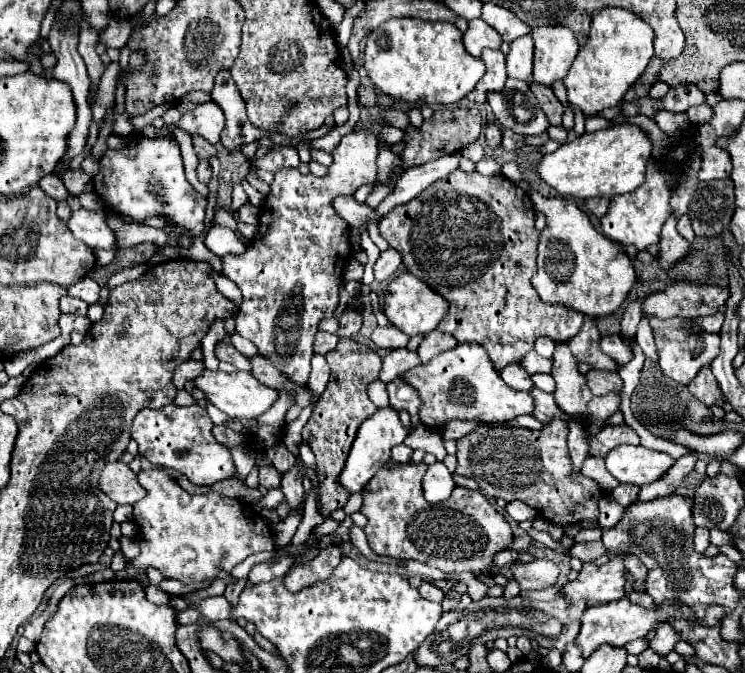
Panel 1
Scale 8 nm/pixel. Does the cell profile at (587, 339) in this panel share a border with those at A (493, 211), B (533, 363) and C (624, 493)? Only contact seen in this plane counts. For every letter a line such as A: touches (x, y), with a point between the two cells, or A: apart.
A: touches (577, 332)
B: apart
C: apart

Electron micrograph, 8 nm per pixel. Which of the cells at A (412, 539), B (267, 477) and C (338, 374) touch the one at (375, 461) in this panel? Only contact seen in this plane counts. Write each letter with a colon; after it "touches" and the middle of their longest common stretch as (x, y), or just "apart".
A: touches (371, 478)
B: apart
C: touches (349, 452)

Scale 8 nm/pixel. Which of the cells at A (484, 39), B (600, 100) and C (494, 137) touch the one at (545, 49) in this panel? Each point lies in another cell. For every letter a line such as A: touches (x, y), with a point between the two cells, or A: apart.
A: apart
B: touches (572, 63)
C: apart

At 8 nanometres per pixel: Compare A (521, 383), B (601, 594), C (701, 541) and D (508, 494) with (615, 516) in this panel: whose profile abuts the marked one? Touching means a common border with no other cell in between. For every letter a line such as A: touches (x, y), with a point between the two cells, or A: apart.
A: apart
B: apart
C: apart
D: touches (598, 507)

